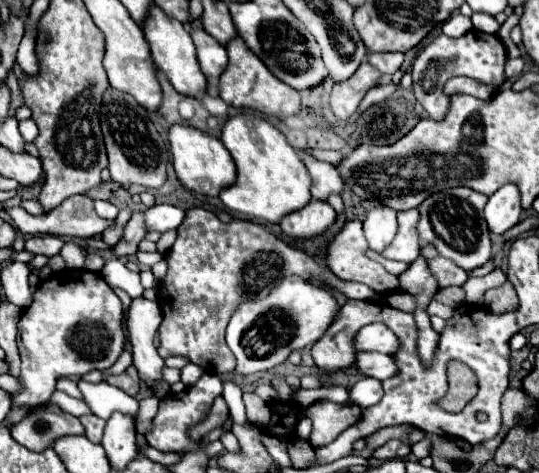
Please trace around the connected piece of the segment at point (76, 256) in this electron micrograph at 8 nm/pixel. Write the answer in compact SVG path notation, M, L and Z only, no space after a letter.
M66 242L60 256L64 258L68 268L84 268L84 260L86 260L86 248L76 244L76 242Z

